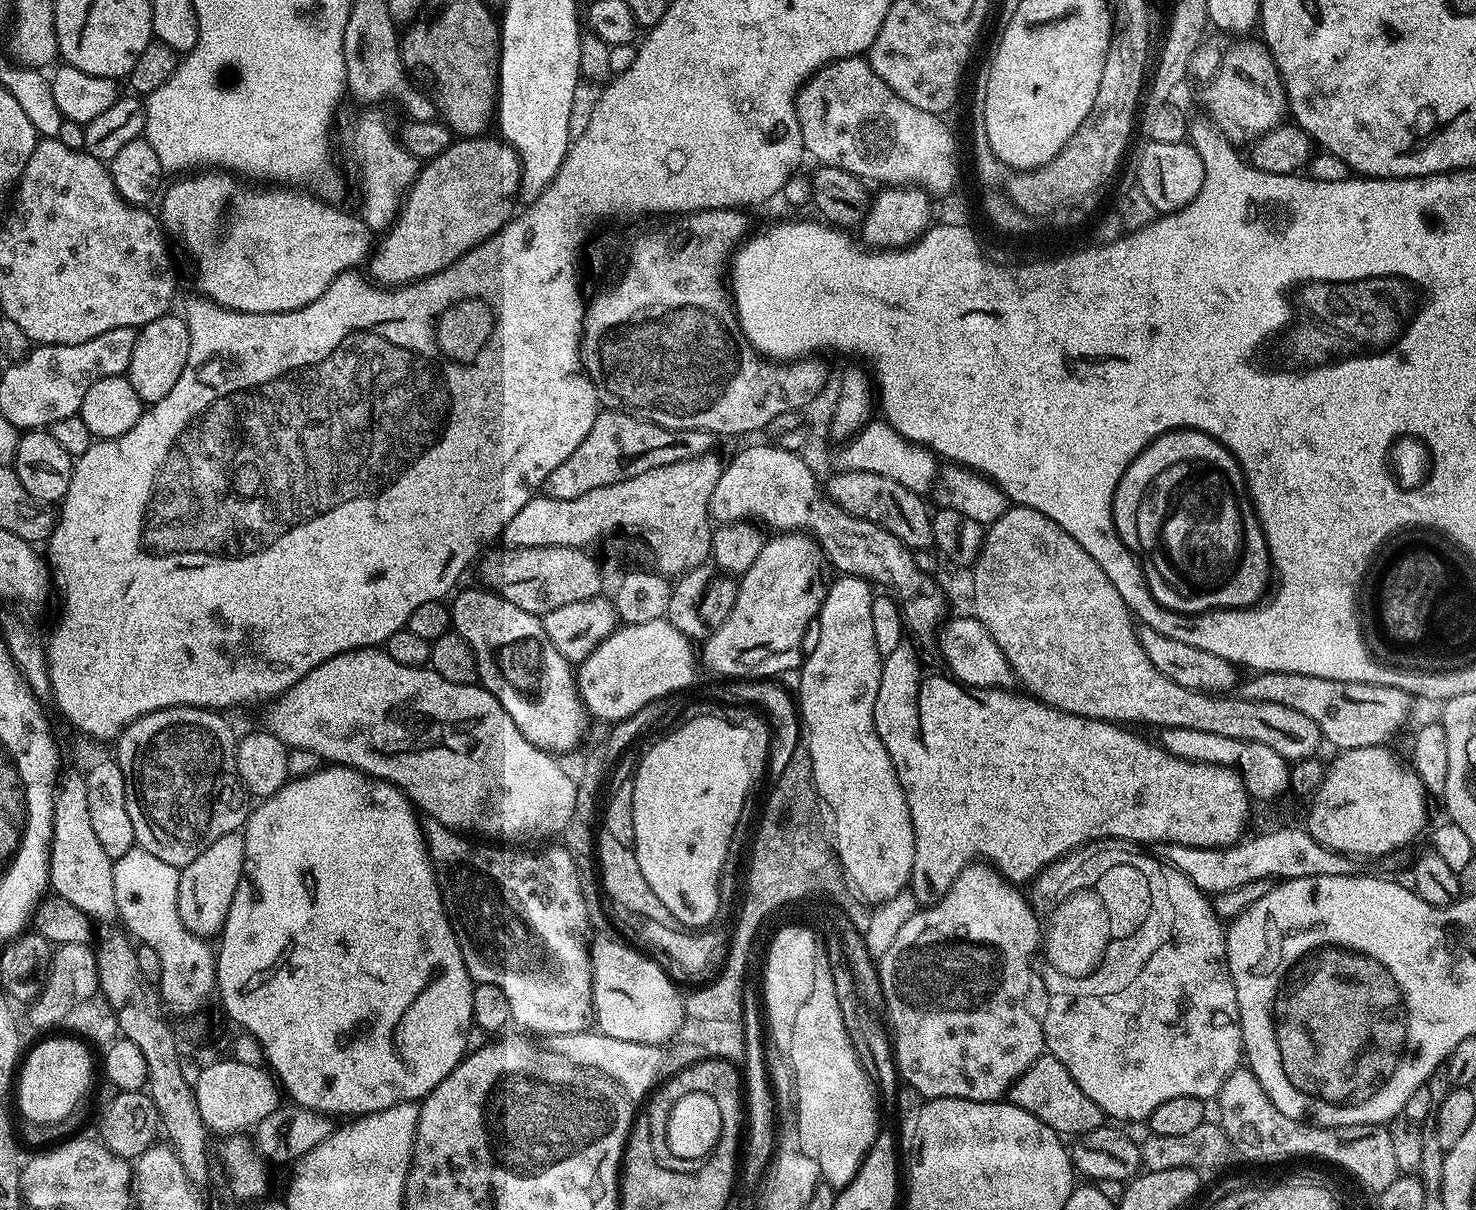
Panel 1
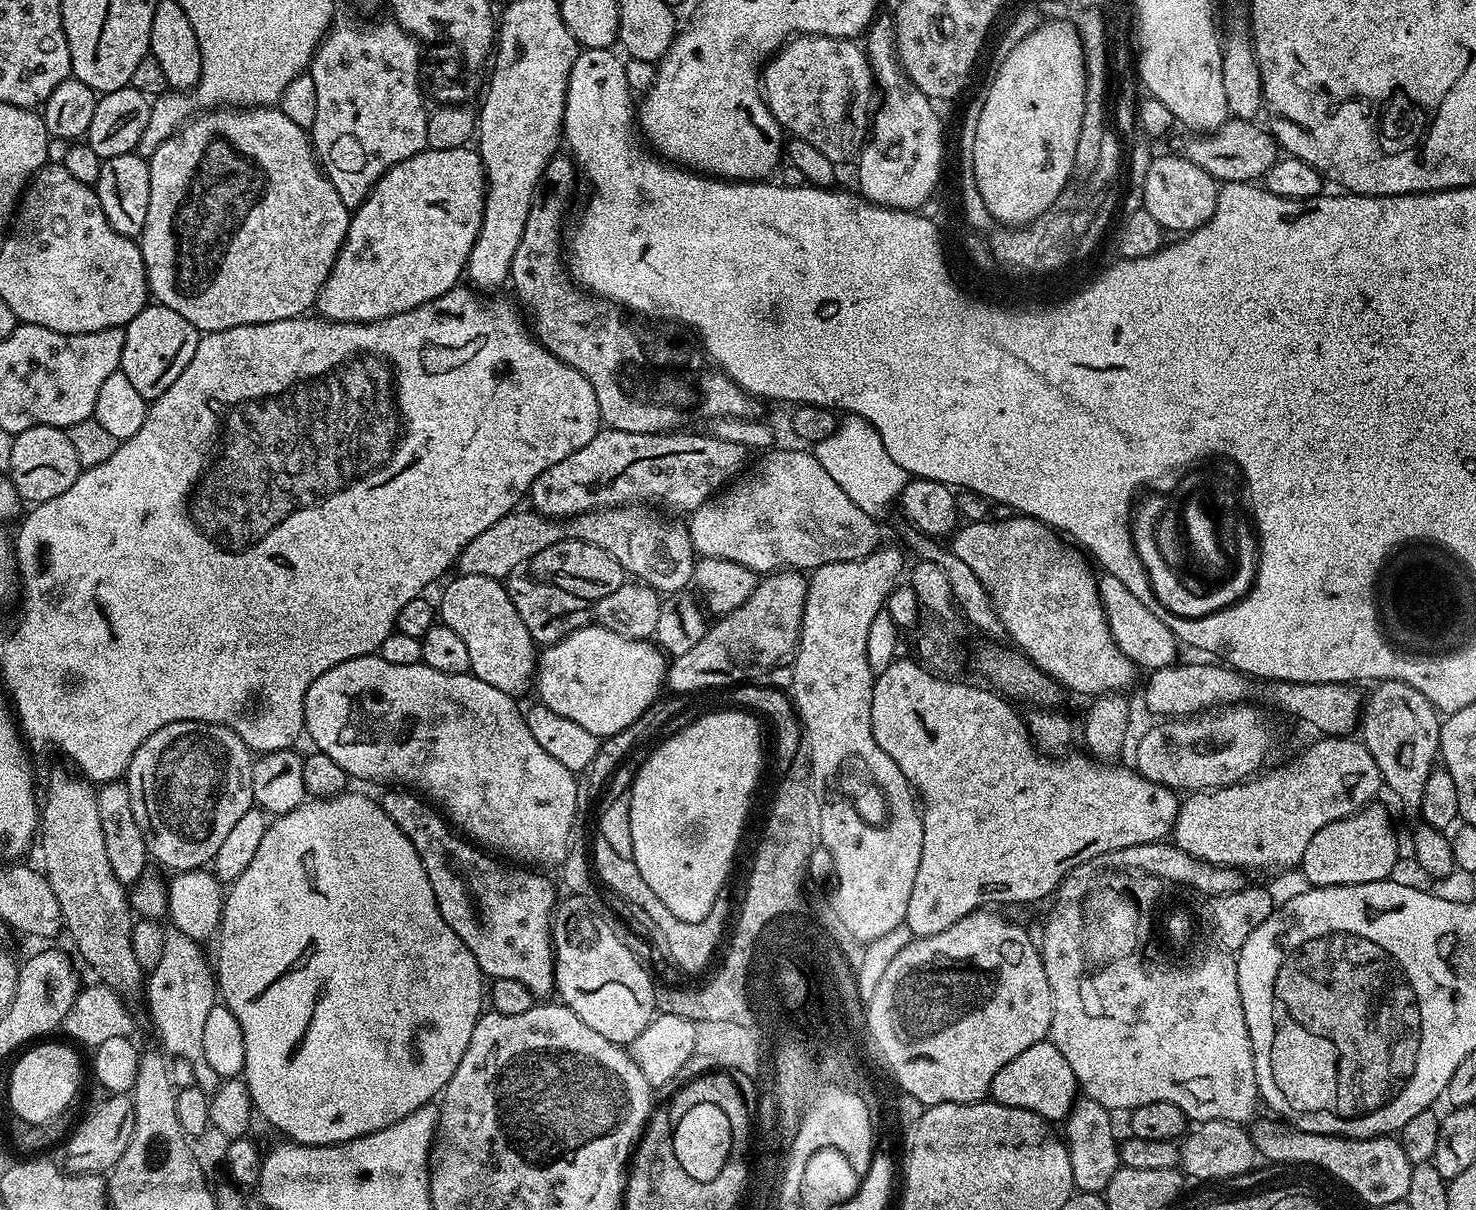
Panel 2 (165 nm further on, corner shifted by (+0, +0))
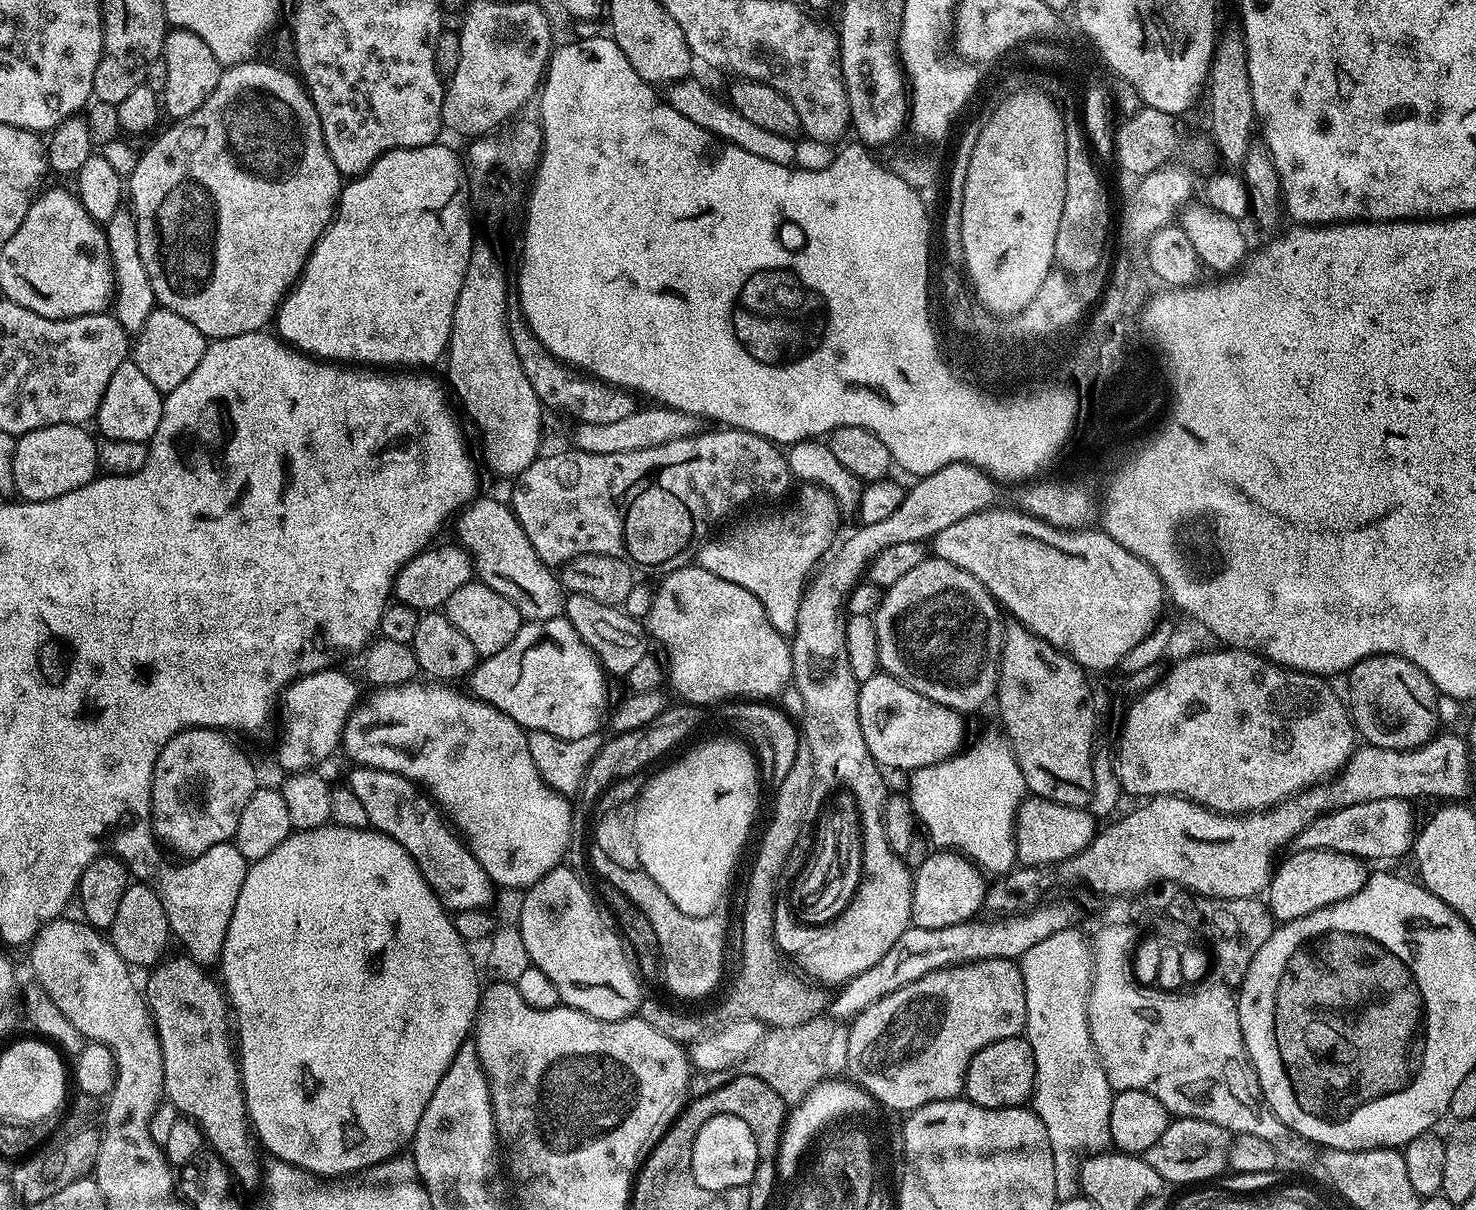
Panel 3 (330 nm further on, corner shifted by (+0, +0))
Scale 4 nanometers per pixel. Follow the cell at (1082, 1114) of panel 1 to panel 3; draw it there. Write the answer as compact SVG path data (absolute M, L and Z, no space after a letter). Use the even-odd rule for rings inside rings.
M1023 1035L1002 1038L982 1050L970 1062L963 1095L983 1108L1019 1108L1031 1101L1036 1091L1034 1050Z

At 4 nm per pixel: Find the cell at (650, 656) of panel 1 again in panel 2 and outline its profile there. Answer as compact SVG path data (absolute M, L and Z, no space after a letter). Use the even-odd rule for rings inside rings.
M593 622L539 653L534 692L536 688L539 703L555 714L607 738L634 723L658 699L665 684L666 656L652 640L627 640Z

